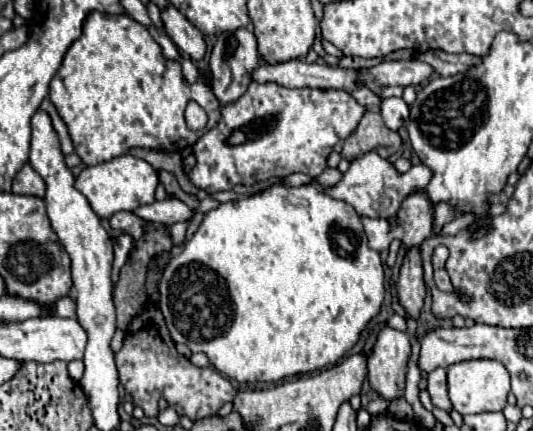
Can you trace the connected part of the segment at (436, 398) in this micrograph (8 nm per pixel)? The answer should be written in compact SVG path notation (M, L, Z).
M435 369L429 373L427 377L427 389L429 389L429 395L431 395L431 401L435 407L451 413L453 405L447 397L447 377L445 377L445 369Z

